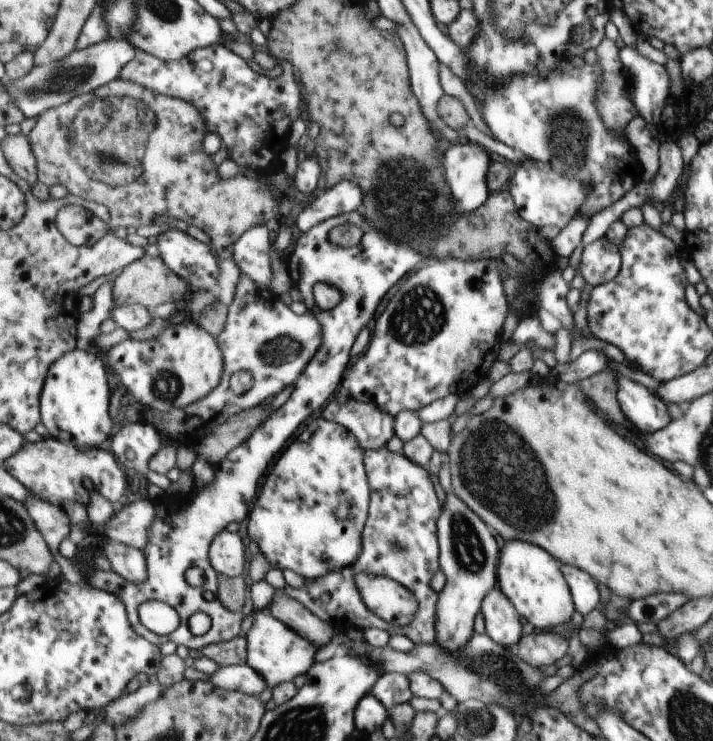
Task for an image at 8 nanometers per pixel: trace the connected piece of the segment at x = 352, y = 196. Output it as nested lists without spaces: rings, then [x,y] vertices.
[[[341,181],[331,189],[317,193],[313,202],[297,216],[296,226],[301,234],[307,234],[331,217],[360,212],[362,205],[363,192],[360,187],[351,181]]]

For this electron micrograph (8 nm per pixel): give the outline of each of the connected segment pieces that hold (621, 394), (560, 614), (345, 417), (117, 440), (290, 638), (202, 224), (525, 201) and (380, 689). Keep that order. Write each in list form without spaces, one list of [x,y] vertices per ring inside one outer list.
[[[616,373],[616,399],[627,425],[637,432],[652,433],[667,426],[671,420],[666,403],[652,391]]]
[[[504,541],[500,552],[500,564],[497,569],[497,588],[512,602],[523,622],[529,622],[537,631],[543,628],[553,628],[567,622],[573,616],[573,603],[571,595],[557,566],[555,558],[541,547],[523,541]]]
[[[348,396],[345,403],[333,399],[321,416],[348,428],[364,451],[385,447],[393,436],[393,417],[372,402],[359,402]]]
[[[147,421],[118,428],[110,440],[110,448],[118,462],[143,474],[149,474],[150,462],[163,444],[158,430]]]
[[[259,612],[253,616],[247,640],[247,663],[265,678],[269,688],[274,689],[282,682],[295,680],[299,674],[306,675],[315,664],[318,646],[272,613]]]
[[[121,76],[108,85],[113,96],[133,96],[143,100],[157,115],[157,128],[149,135],[149,144],[146,146],[145,174],[125,186],[109,186],[105,182],[93,180],[89,172],[77,164],[77,160],[71,156],[69,132],[73,120],[83,108],[84,96],[81,95],[37,117],[35,128],[29,136],[38,160],[37,181],[49,187],[61,184],[75,196],[105,205],[110,210],[113,229],[153,224],[155,216],[159,222],[179,218],[189,226],[204,230],[210,236],[212,250],[220,259],[233,258],[236,242],[249,229],[283,216],[285,205],[276,200],[269,186],[262,180],[241,174],[225,180],[219,174],[218,166],[213,164],[210,155],[203,150],[203,140],[207,134],[206,122],[193,103],[153,92],[137,83],[133,83],[131,88],[129,81],[124,81]]]
[[[524,158],[524,161],[520,165],[515,166],[514,174],[507,180],[506,187],[509,194],[512,195],[512,201],[515,206],[517,206],[519,216],[529,224],[532,224],[537,230],[539,230],[541,226],[553,226],[554,230],[558,231],[567,225],[571,218],[579,212],[579,208],[588,194],[588,185],[586,183],[580,183],[575,179],[567,179],[566,176],[559,176],[551,171],[545,163],[532,161],[527,158]]]
[[[389,672],[378,679],[369,694],[375,697],[388,712],[391,711],[393,706],[403,704],[403,702],[407,702],[412,697],[408,678],[401,673]]]

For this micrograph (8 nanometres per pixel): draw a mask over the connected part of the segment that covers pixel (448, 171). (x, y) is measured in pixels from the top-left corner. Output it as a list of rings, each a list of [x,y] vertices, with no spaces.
[[[476,142],[450,144],[445,147],[443,176],[453,190],[453,200],[457,202],[457,212],[468,213],[481,207],[487,198],[485,174],[489,168],[489,156]]]

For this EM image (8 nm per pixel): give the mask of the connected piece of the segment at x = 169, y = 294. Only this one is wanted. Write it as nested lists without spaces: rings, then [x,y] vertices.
[[[145,256],[136,260],[132,265],[126,266],[114,282],[114,306],[143,305],[153,310],[159,304],[173,302],[181,305],[181,298],[192,290],[187,279],[177,274],[161,256]]]

